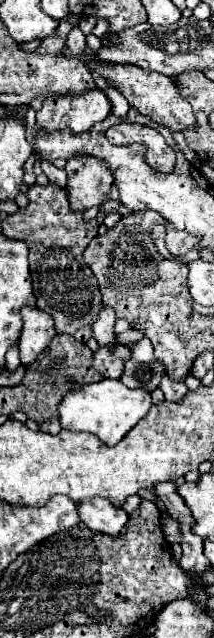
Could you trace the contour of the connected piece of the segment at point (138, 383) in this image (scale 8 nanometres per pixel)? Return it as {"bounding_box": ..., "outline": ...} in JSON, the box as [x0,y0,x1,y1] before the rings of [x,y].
{"bounding_box":[119,336,165,392],"outline":[[[144,336],[143,340],[139,340],[135,344],[127,344],[127,348],[131,350],[131,356],[123,362],[125,368],[123,368],[123,374],[119,380],[127,388],[145,388],[149,392],[157,390],[159,380],[165,374],[165,366],[161,362],[157,362],[151,340]]]}

